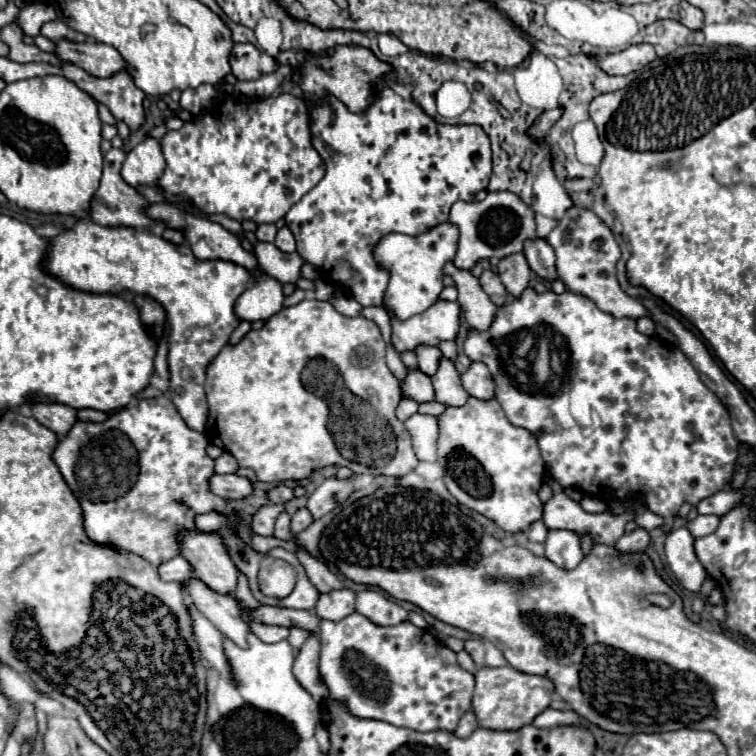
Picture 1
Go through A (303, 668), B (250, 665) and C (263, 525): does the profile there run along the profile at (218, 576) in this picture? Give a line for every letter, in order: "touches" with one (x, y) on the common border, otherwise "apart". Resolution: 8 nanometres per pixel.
A: apart
B: apart
C: apart

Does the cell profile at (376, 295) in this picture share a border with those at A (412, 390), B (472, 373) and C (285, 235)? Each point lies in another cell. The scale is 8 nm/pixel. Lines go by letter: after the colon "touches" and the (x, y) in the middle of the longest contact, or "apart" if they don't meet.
A: apart
B: apart
C: touches (292, 235)

